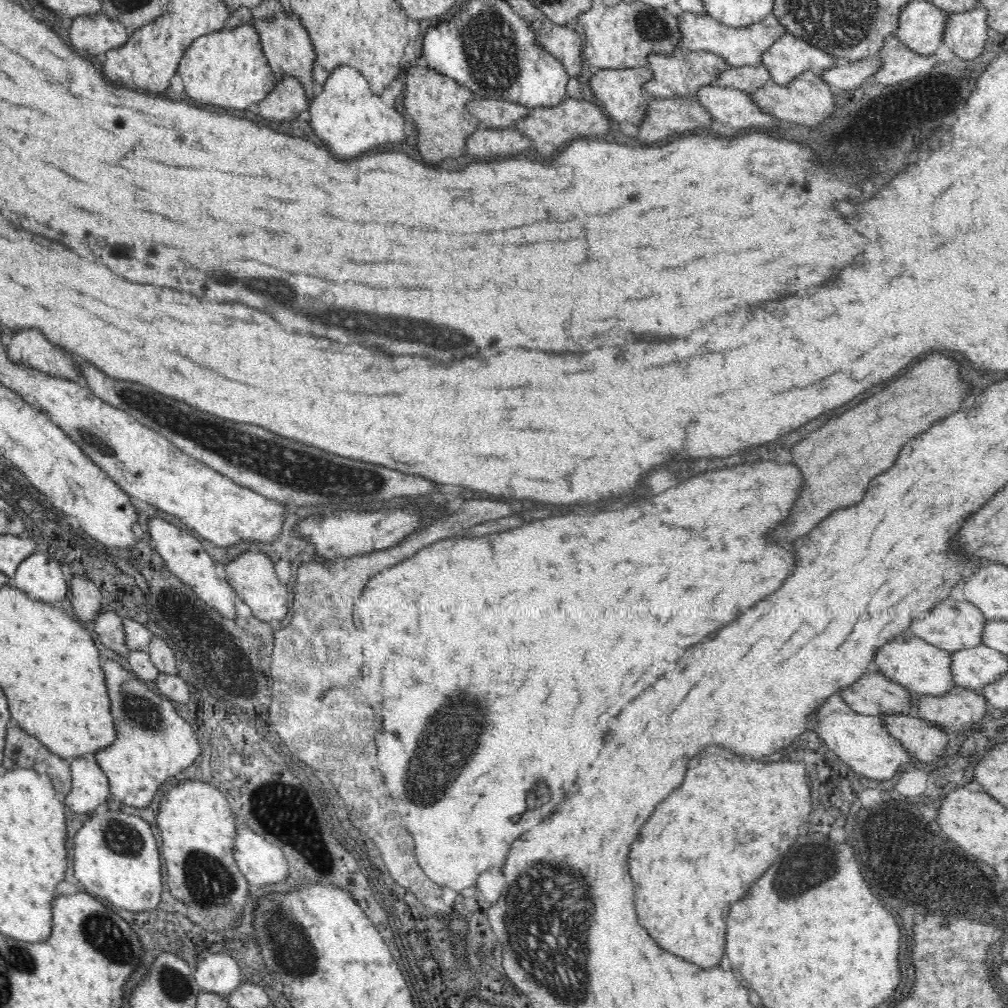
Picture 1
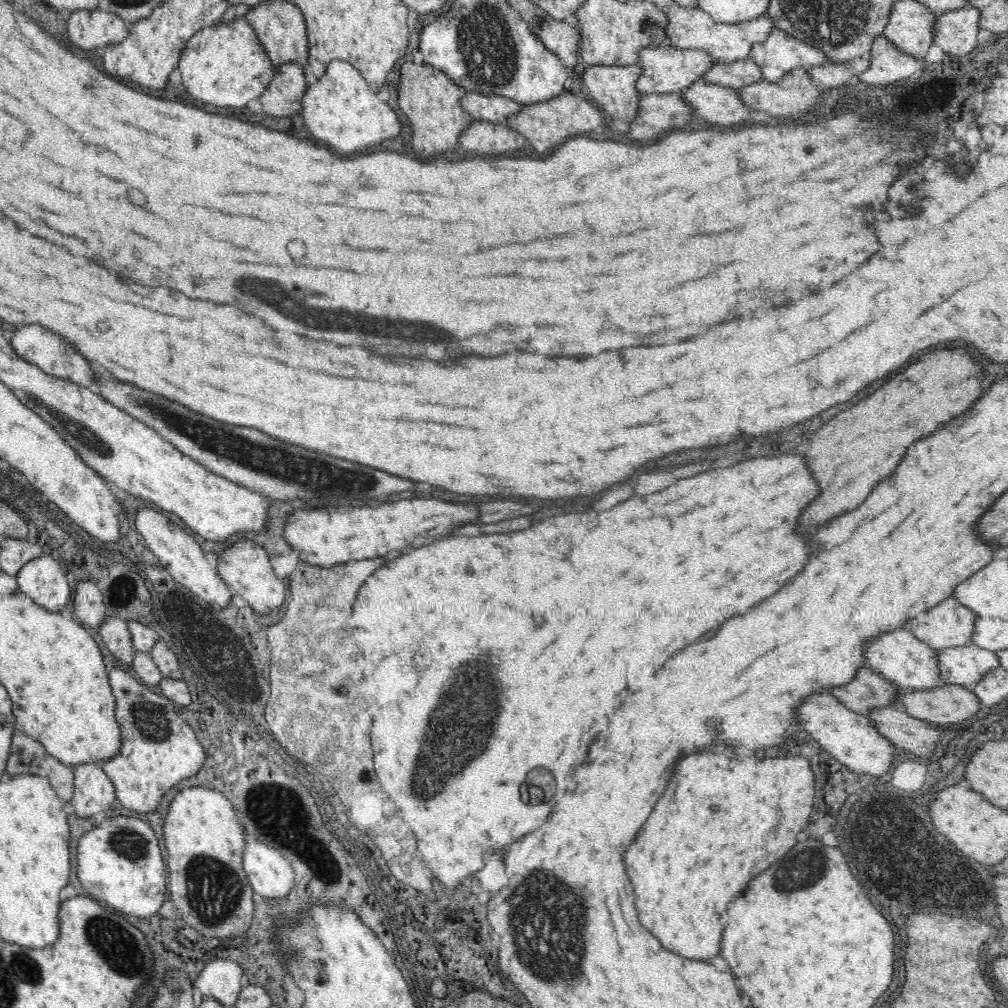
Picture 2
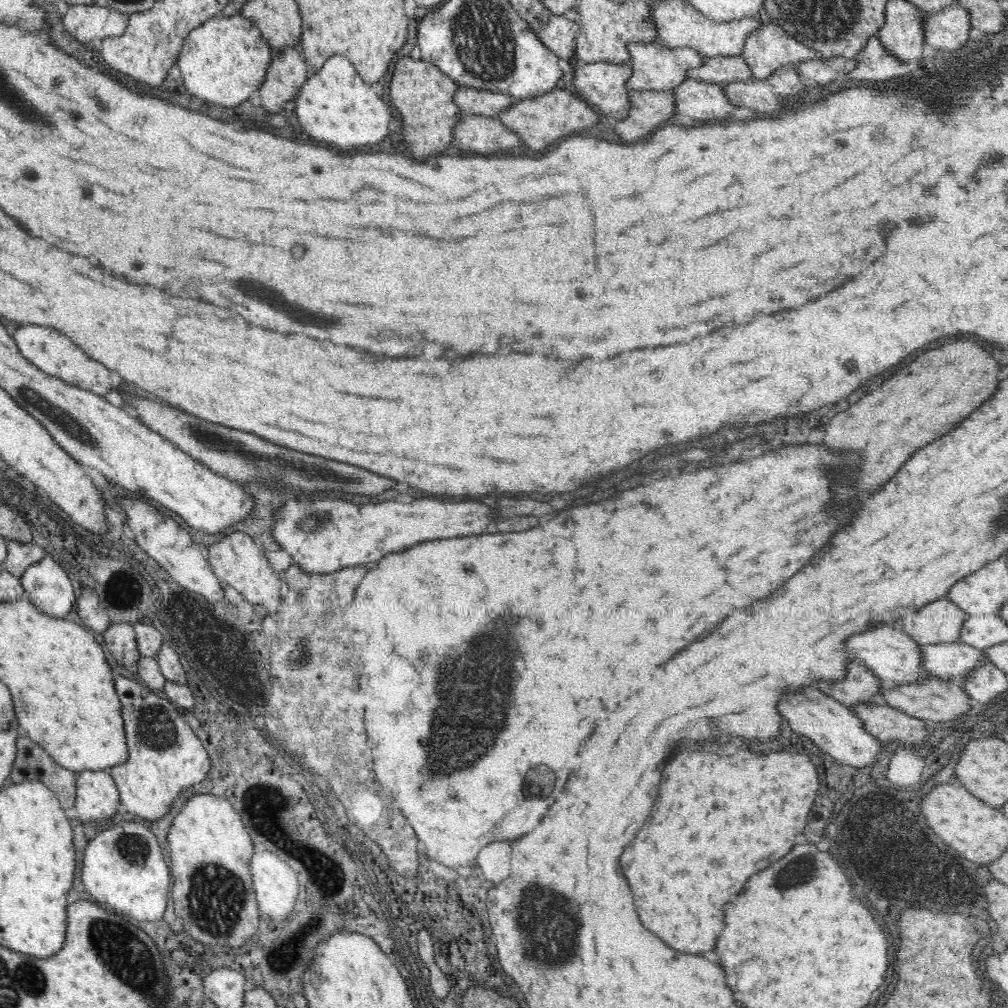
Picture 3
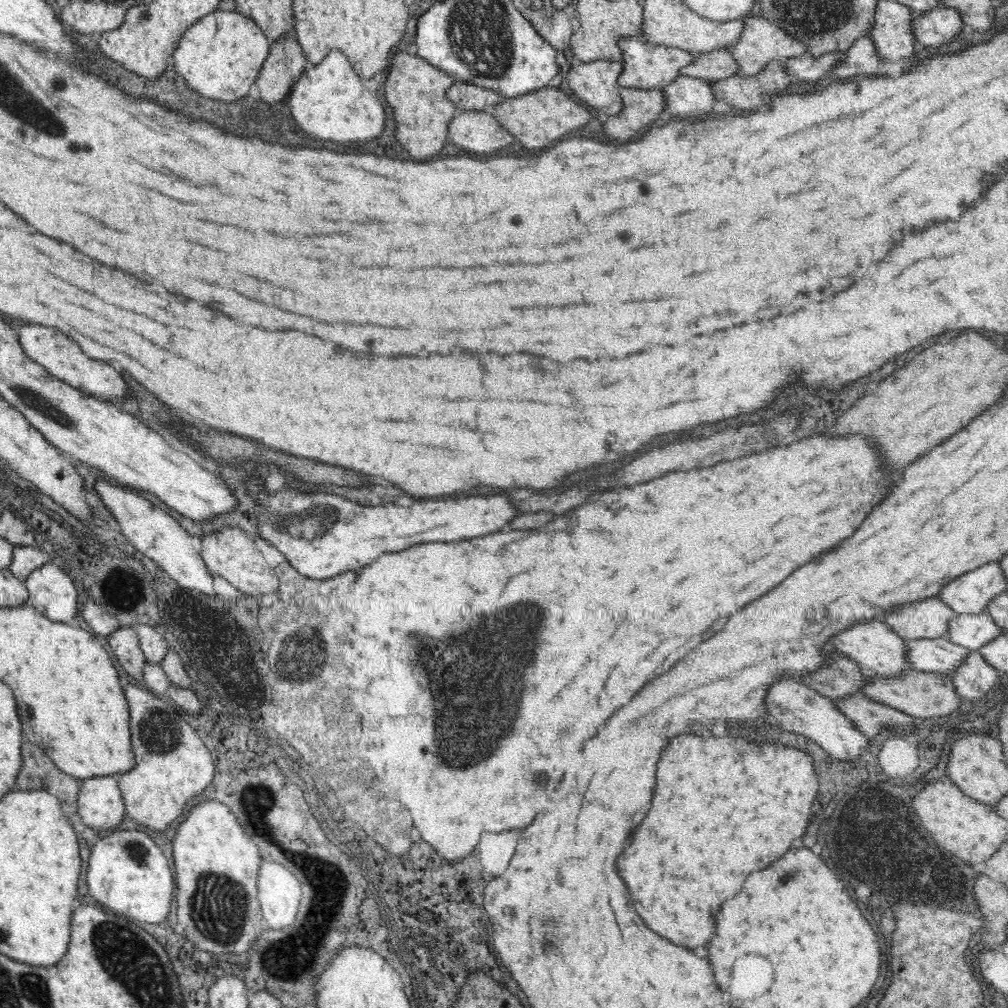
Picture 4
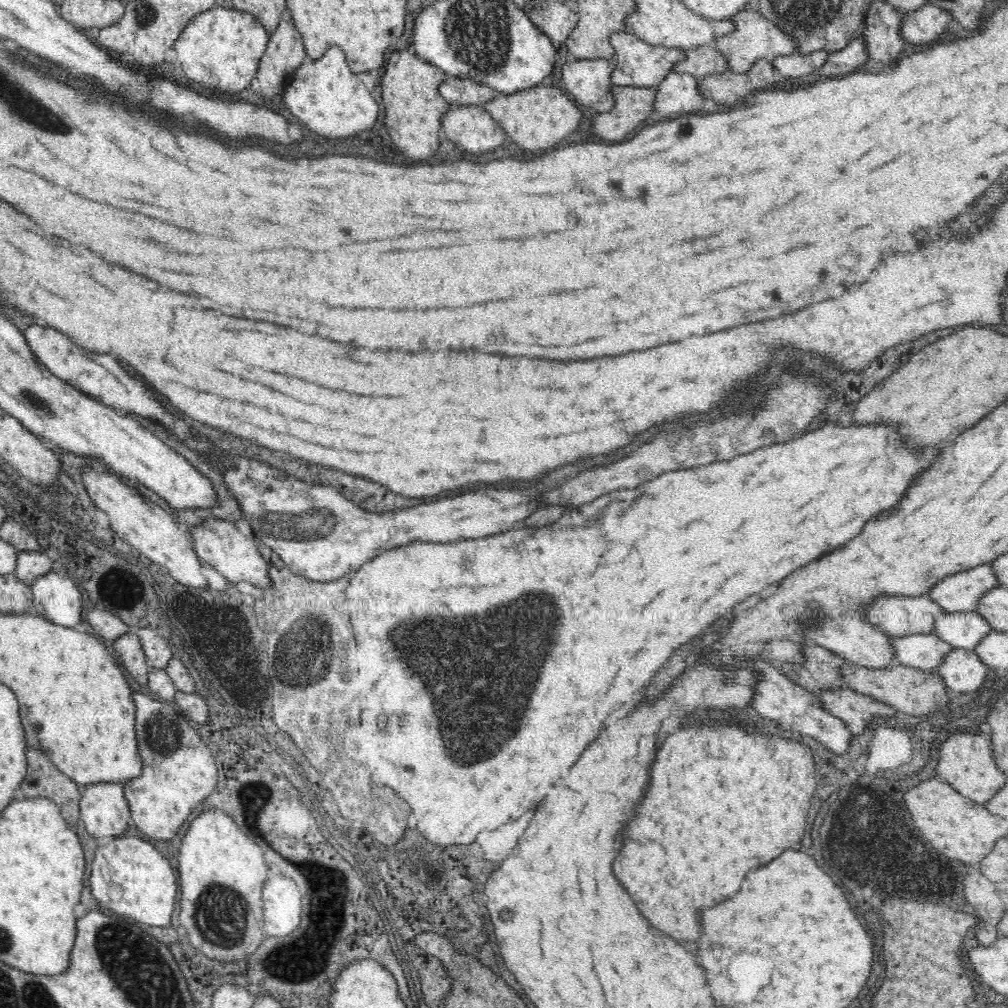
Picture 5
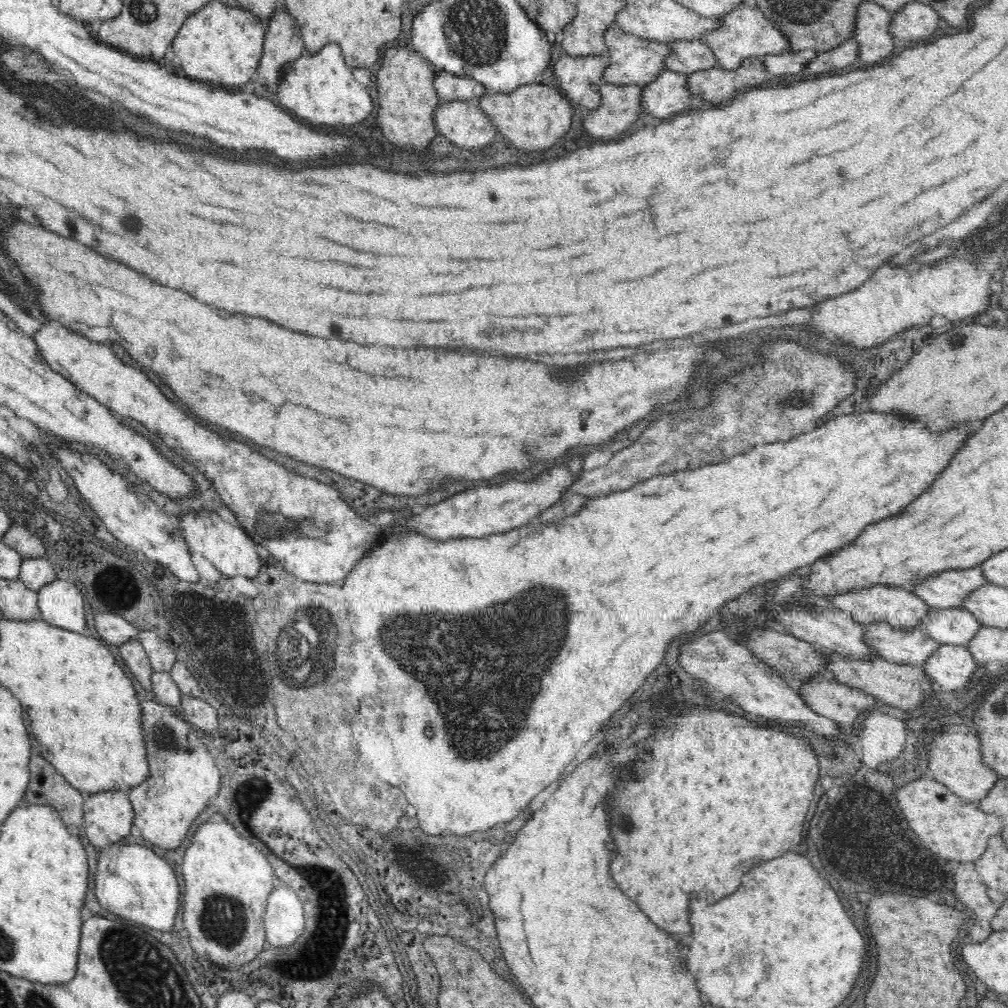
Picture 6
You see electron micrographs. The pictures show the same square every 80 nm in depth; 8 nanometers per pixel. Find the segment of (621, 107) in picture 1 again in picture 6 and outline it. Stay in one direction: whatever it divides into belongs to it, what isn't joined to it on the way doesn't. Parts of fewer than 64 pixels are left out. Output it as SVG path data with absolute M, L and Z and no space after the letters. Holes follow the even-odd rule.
M563 54L554 64L555 80L574 106L576 116L582 114L582 108L590 112L601 105L600 87L606 83L603 74L608 65L606 56L573 57L568 54Z

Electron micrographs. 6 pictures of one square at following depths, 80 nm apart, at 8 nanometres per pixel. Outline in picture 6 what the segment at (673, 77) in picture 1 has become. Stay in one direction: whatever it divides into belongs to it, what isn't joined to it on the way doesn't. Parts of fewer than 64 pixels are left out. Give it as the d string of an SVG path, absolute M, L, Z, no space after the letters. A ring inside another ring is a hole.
M612 26L605 32L604 40L608 47L609 65L606 67L603 77L605 82L610 84L645 87L654 82L666 69L665 60L668 55L671 55L670 45L626 33L617 26Z

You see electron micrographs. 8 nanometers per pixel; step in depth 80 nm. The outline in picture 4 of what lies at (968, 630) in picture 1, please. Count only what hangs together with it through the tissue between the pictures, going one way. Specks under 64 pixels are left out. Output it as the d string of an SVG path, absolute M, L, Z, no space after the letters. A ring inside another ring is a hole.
M939 597L921 600L883 614L889 624L904 640L949 639L949 624L957 615Z

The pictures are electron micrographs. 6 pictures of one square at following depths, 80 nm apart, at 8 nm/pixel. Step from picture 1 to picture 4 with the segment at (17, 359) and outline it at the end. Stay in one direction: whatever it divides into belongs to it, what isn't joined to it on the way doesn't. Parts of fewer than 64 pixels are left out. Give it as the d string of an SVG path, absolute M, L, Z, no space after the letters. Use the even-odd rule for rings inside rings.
M22 325L18 334L20 347L24 354L32 361L44 367L52 376L63 380L74 388L80 389L86 395L95 396L98 400L110 401L122 398L128 394L128 386L122 380L122 376L112 368L110 363L91 359L81 349L81 346L68 336L64 336L56 328L44 328L44 326Z

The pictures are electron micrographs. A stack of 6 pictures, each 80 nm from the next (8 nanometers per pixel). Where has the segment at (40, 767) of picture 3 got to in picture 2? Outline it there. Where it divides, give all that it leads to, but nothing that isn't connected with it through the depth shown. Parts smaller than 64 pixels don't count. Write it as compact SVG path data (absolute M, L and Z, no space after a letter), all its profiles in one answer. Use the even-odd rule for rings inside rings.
M16 730L8 752L6 774L36 774L49 777L52 788L60 797L70 801L74 792L73 767L47 754L42 743Z

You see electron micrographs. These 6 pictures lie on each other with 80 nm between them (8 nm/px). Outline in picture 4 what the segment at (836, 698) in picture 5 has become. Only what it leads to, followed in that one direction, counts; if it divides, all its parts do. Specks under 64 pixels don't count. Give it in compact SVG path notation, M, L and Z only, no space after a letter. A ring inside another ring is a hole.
M864 694L842 698L842 700L835 702L837 702L839 710L850 717L859 731L871 740L884 731L906 736L912 735L912 732L916 730L916 722L918 721L916 718L900 712L898 709L873 701Z

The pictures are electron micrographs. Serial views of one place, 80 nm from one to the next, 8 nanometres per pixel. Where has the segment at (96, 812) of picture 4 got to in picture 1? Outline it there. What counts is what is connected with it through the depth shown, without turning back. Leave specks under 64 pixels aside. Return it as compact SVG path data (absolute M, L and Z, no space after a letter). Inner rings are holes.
M89 755L70 759L69 765L71 788L64 796L64 804L74 812L91 813L110 796L108 777Z

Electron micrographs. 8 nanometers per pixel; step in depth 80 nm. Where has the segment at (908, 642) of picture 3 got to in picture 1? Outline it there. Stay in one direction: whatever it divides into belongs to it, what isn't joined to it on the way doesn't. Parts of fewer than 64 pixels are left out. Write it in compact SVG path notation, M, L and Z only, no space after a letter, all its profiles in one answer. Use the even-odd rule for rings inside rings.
M900 636L876 651L880 672L891 681L901 684L914 696L942 696L956 686L952 674L952 653L937 648L919 637L909 640Z

